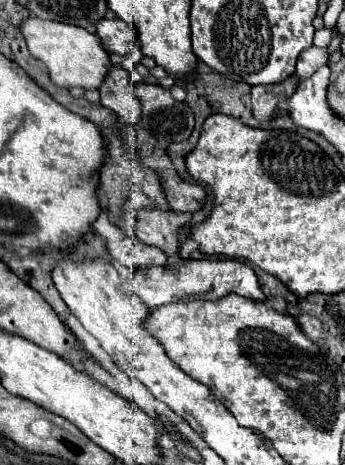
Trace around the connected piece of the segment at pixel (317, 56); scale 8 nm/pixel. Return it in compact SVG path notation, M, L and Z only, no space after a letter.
M309 47L307 51L303 51L303 53L299 55L297 69L295 69L295 77L307 79L307 77L311 77L319 67L323 67L323 65L327 65L327 63L329 63L327 49Z

